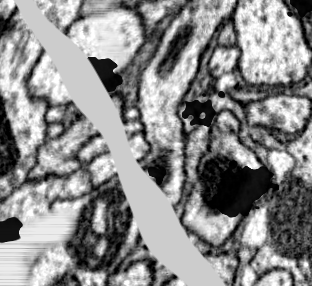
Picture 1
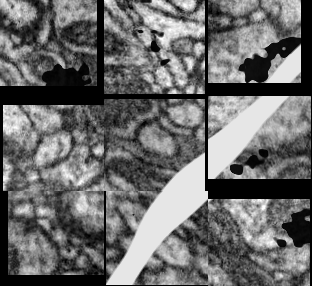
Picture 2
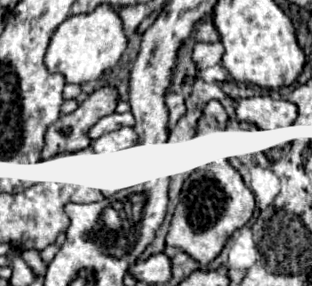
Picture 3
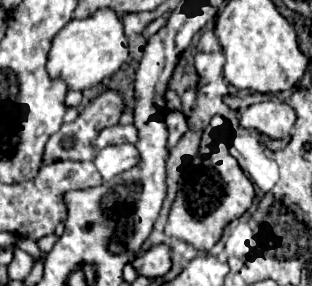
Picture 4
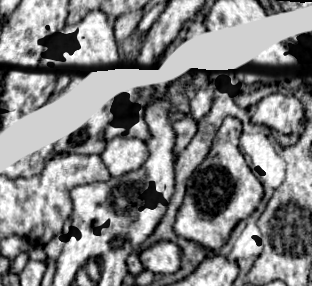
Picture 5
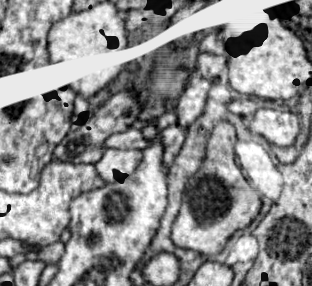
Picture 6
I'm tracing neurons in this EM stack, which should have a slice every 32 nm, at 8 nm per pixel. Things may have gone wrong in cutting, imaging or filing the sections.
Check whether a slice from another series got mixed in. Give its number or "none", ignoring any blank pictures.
2

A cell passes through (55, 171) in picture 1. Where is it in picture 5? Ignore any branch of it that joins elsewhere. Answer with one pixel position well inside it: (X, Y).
(86, 135)

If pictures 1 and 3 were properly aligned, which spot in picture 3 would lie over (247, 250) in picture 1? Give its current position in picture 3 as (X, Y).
(236, 270)

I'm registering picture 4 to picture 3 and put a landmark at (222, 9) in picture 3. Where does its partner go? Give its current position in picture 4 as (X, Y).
(223, 20)

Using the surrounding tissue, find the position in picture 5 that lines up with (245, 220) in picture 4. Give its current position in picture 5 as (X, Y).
(253, 219)

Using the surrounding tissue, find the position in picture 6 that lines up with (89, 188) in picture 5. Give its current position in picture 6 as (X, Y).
(86, 198)

